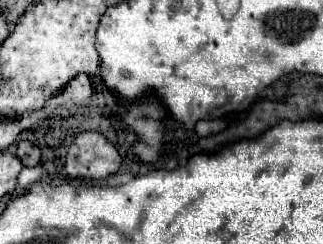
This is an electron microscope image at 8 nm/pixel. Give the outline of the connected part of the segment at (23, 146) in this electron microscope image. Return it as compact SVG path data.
M21 141L17 145L17 157L23 161L25 167L35 167L39 163L39 159L41 159L41 151L31 141Z

